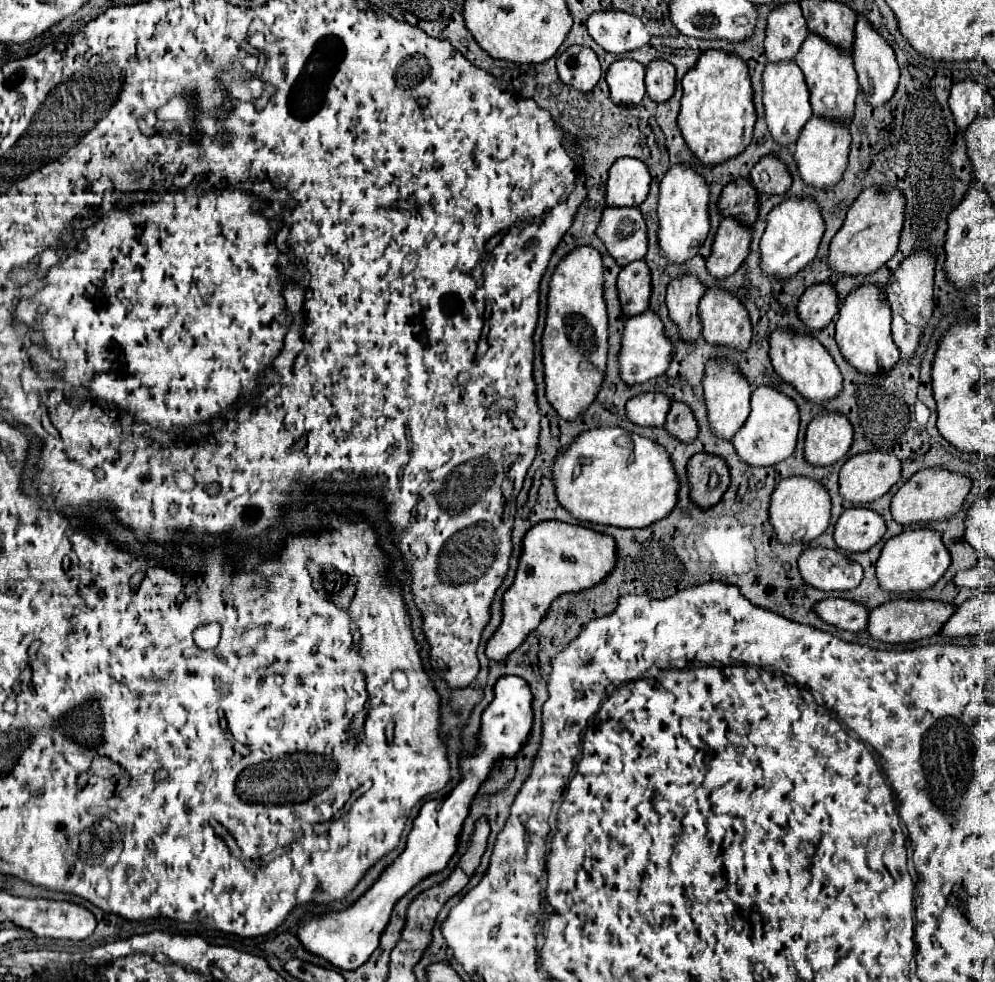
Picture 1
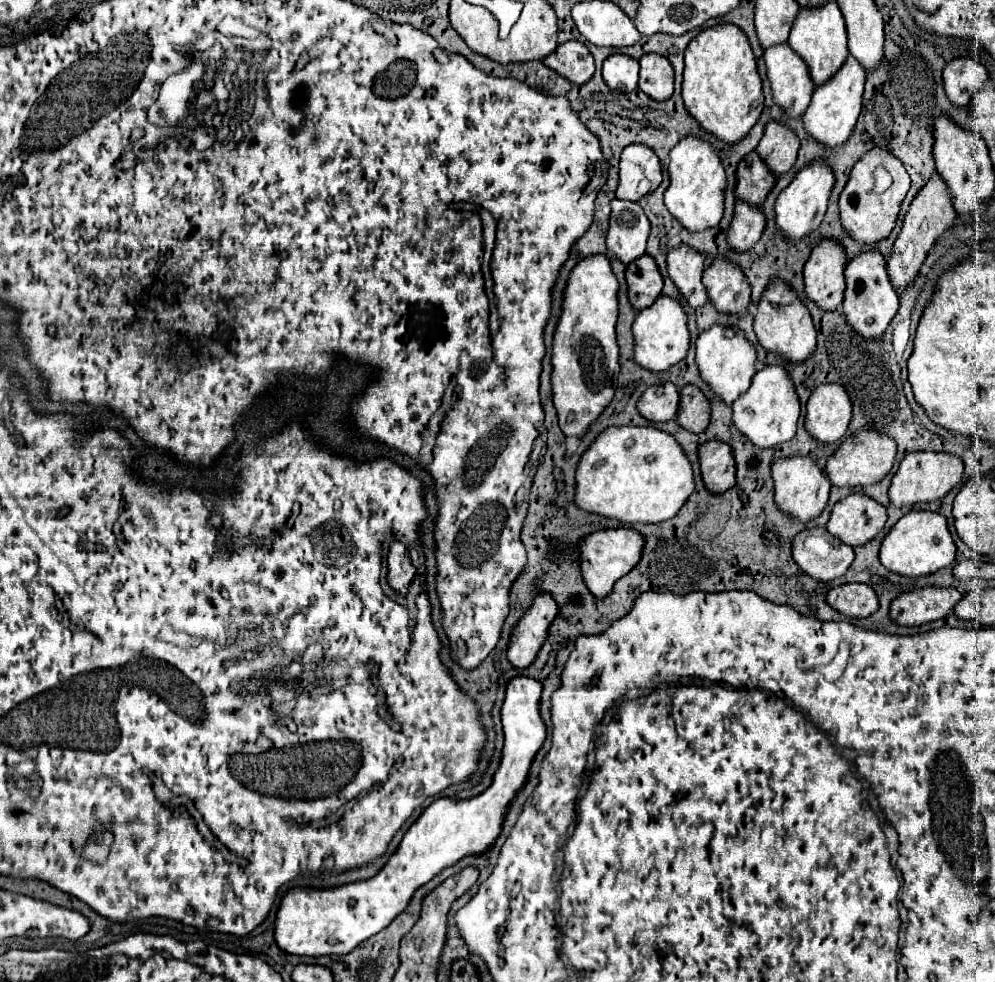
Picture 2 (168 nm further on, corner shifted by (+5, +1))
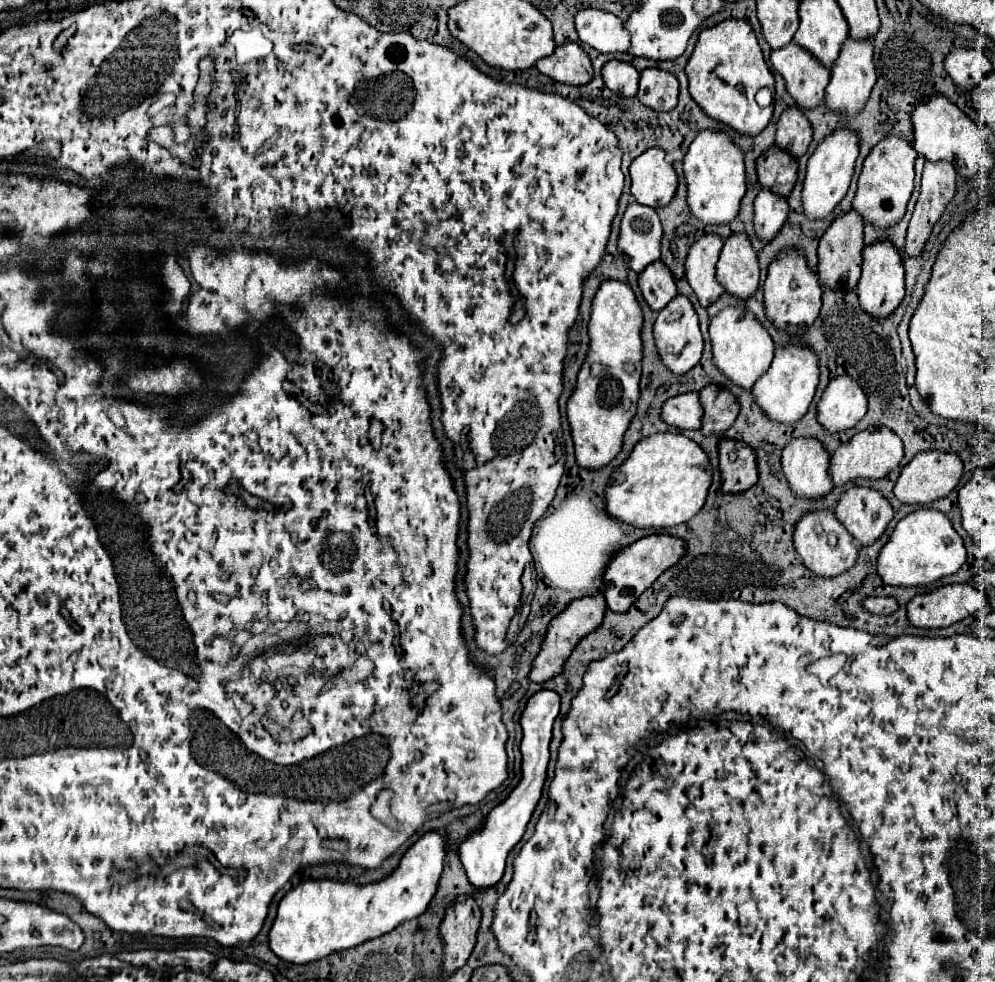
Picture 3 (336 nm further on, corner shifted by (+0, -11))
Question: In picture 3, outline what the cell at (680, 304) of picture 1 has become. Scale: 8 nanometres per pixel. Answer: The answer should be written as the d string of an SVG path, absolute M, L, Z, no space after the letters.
M706 234L688 252L686 276L704 308L724 294L724 288L716 280L716 262L722 246L724 240L718 234Z

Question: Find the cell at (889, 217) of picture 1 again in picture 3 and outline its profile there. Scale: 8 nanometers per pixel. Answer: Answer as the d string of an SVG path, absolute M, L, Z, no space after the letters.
M884 136L878 146L864 160L862 174L858 178L858 192L852 206L862 214L864 222L878 224L882 228L894 226L906 212L906 204L914 190L914 160L916 152L902 136Z

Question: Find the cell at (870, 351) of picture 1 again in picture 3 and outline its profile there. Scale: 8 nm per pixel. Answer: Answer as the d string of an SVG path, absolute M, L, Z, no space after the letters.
M880 240L862 252L862 276L858 280L858 296L862 308L874 318L886 318L904 298L904 264L900 250L890 240Z

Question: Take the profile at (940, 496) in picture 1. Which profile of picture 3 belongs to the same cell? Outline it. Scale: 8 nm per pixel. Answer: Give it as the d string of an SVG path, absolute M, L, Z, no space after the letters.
M926 450L918 452L900 472L898 482L894 486L894 494L904 504L930 504L938 498L944 498L954 490L962 476L962 460L956 454L940 452L940 450Z

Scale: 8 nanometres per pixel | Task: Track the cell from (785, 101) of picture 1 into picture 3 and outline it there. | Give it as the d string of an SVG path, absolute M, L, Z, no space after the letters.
M790 42L786 48L772 50L770 62L786 80L786 90L798 106L816 108L824 100L824 90L830 82L830 70L810 52Z

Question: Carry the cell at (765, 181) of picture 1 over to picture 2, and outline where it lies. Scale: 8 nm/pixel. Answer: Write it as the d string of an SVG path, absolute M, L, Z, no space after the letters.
M769 122L765 126L765 134L759 146L755 148L755 152L761 156L761 160L765 160L767 168L775 176L787 174L791 170L791 166L797 160L797 150L799 150L797 136L777 122Z

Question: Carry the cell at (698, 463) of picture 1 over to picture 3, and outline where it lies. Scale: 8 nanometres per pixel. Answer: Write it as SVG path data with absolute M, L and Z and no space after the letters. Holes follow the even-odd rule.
M720 440L720 472L724 492L744 492L758 482L758 462L754 450L740 440ZM736 452L736 462L728 460L728 454Z

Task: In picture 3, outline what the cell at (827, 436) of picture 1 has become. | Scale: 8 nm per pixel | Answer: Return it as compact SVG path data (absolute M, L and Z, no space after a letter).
M850 376L834 378L818 402L818 422L828 432L854 428L868 410L868 400Z

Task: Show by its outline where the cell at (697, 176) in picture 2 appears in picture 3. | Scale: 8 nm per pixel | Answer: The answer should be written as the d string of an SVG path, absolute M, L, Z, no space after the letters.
M702 130L690 144L684 158L688 184L688 206L704 224L728 224L736 218L740 200L746 194L744 152L722 130Z

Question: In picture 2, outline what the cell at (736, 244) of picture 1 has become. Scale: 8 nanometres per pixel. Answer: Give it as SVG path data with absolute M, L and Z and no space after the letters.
M737 202L727 232L727 246L733 252L747 252L761 238L763 226L765 226L765 216L761 208L751 208L745 202Z

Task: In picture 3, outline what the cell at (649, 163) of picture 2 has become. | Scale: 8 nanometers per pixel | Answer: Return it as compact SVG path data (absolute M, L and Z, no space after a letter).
M650 148L640 154L630 166L630 178L634 200L652 208L670 204L678 188L676 170L664 160L662 148Z

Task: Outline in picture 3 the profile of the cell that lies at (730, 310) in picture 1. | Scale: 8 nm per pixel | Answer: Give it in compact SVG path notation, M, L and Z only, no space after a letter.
M744 232L732 234L722 248L716 264L716 278L726 292L746 300L758 288L758 256Z

